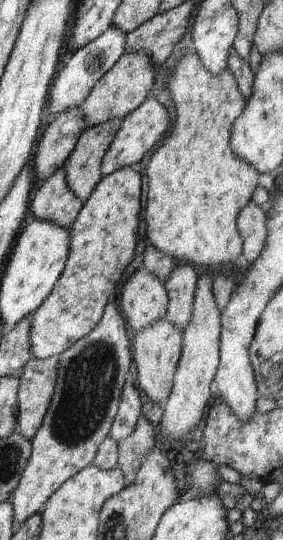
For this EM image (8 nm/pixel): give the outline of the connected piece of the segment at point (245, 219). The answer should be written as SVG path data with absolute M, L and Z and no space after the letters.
M249 201L239 211L236 225L243 239L242 258L246 263L252 263L261 254L266 243L266 207Z

